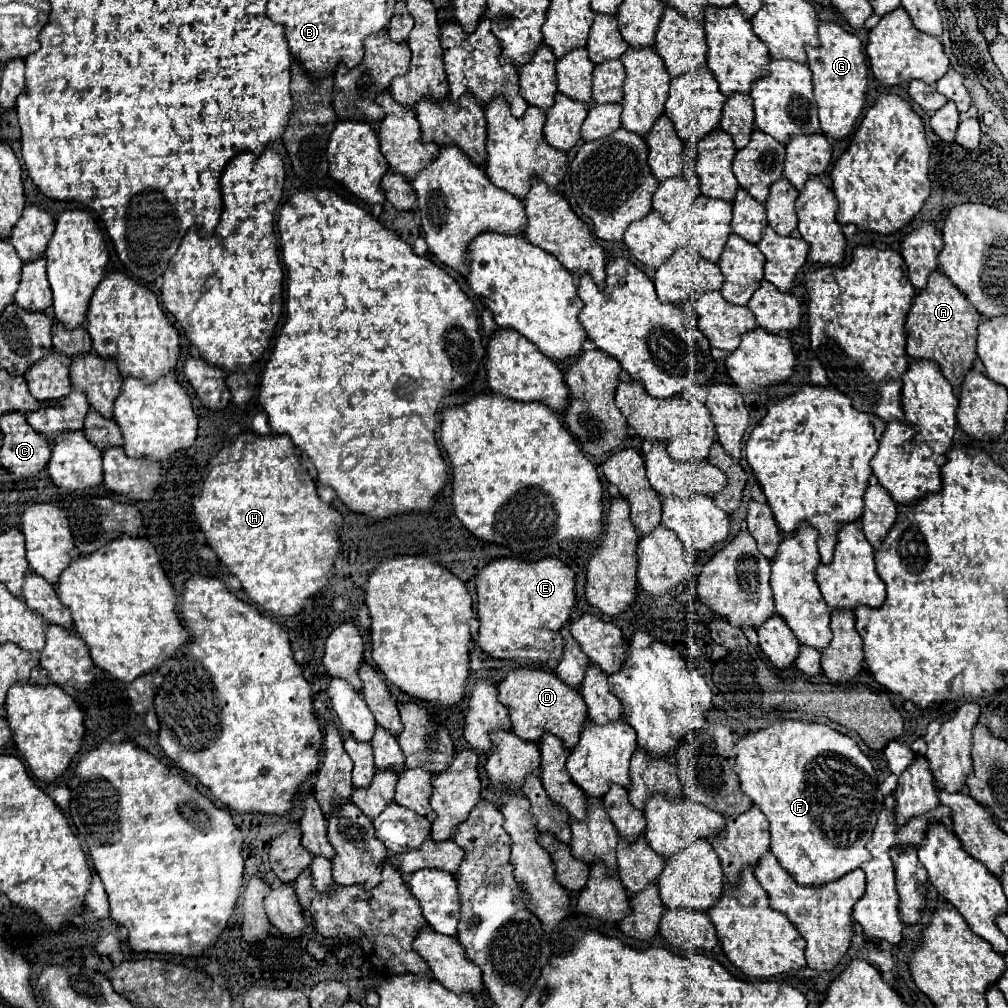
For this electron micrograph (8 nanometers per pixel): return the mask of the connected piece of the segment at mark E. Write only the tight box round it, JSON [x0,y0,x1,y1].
[476,556,576,664]

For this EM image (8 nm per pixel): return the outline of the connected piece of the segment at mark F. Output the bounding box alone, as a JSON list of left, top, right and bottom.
[734,718,884,884]

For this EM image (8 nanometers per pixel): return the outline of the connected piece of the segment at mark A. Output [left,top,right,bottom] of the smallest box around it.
[906,270,982,388]

